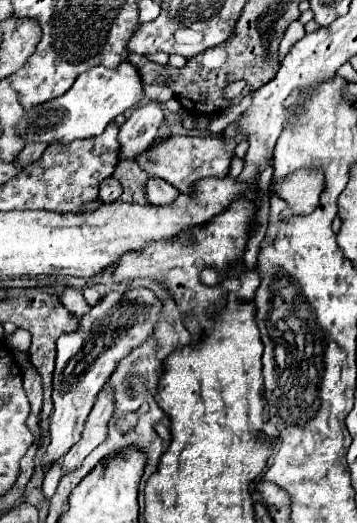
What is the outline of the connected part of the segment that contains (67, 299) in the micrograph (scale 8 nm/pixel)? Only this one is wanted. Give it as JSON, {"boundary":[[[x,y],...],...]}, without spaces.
{"boundary":[[[66,286],[66,288],[64,288],[64,292],[62,292],[62,296],[60,296],[60,300],[62,300],[62,304],[64,304],[70,312],[74,312],[74,314],[76,314],[76,318],[80,318],[86,310],[90,310],[90,306],[86,304],[84,294],[82,294],[82,290],[80,290],[80,288]]]}

